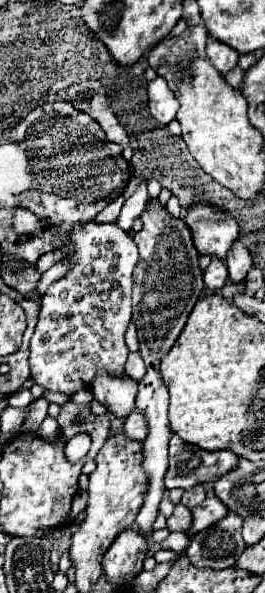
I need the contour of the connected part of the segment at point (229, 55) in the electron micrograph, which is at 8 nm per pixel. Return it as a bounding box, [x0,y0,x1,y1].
[206,36,238,74]

